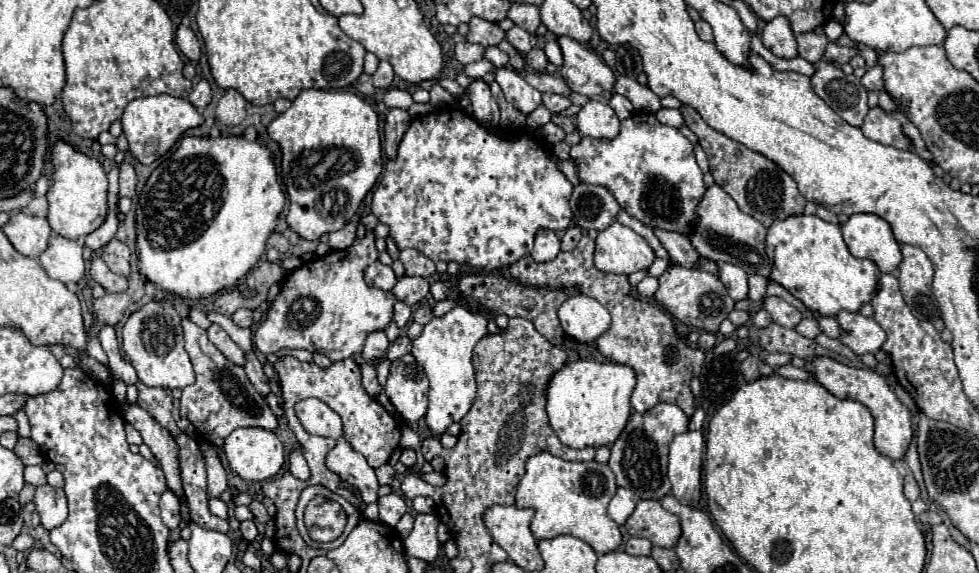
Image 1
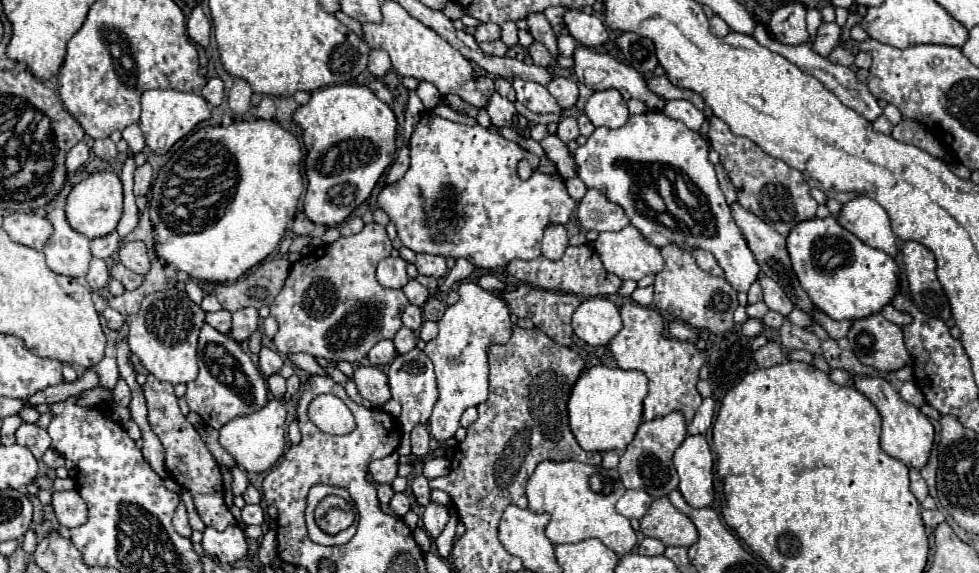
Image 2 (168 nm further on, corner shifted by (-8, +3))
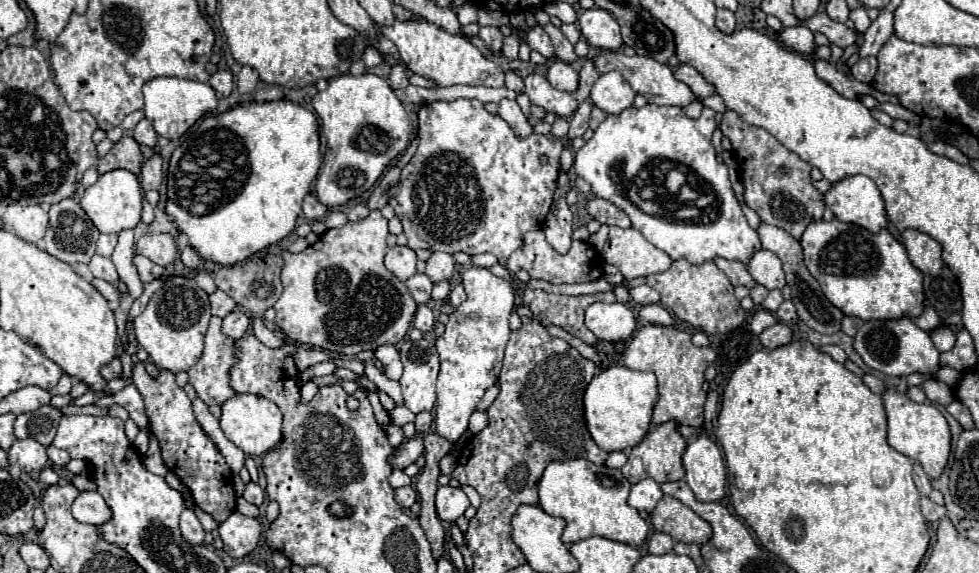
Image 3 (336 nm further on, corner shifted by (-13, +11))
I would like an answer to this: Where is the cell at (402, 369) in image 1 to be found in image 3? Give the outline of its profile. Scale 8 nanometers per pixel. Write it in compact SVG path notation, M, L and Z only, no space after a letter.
M404 341L400 347L400 359L404 365L404 375L398 383L402 387L404 405L412 413L432 411L436 403L436 379L440 371L434 341Z

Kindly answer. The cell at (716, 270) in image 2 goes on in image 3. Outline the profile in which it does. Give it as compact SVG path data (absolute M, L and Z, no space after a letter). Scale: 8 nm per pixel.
M716 257L714 259L716 267L720 271L724 271L728 275L728 279L734 283L734 285L746 285L746 287L752 287L754 285L754 279L750 277L748 269L740 263L740 261L726 261L722 257Z

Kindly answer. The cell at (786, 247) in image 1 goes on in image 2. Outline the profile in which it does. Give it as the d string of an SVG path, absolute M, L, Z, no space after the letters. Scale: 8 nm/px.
M835 217L799 223L787 237L787 249L801 287L831 319L861 319L879 313L899 293L899 267L895 259L859 241Z

